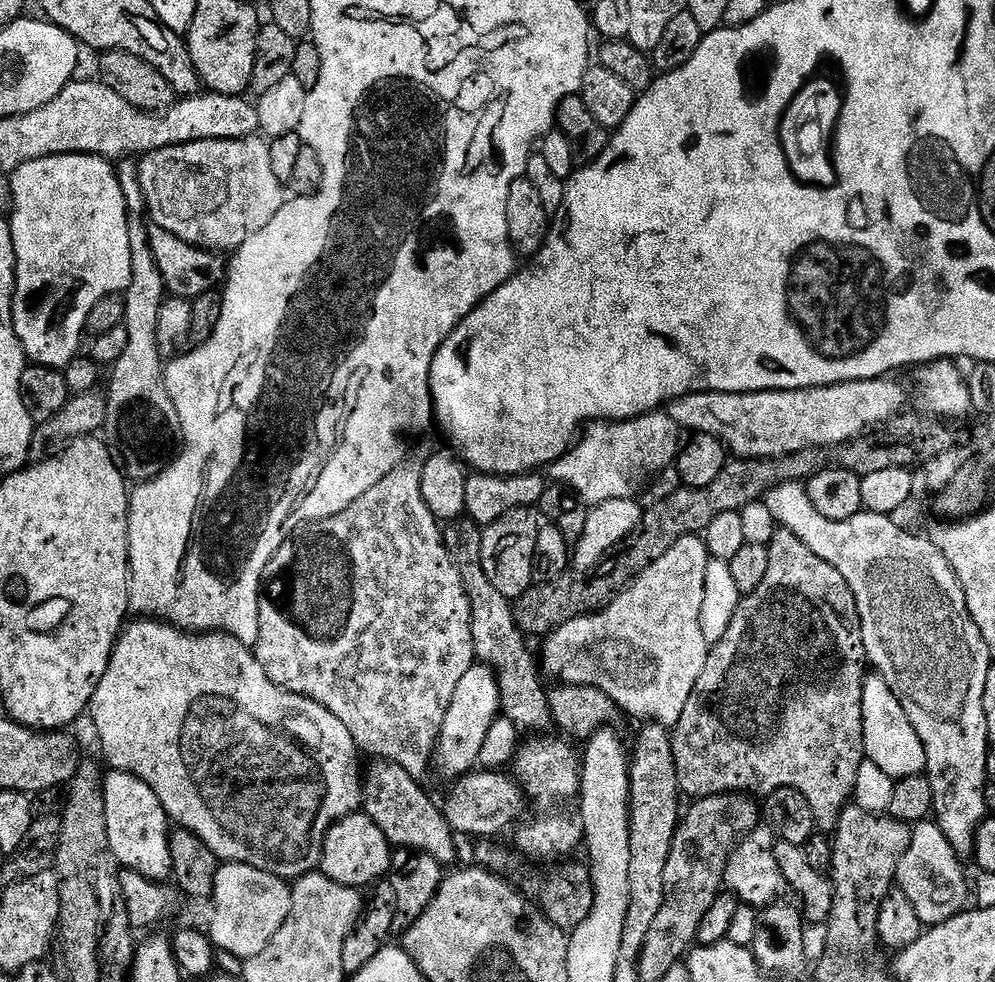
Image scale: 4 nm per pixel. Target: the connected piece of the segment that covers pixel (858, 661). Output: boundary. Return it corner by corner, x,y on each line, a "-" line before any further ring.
777,530
766,547
770,554
770,570
766,570
762,586
758,586
758,590
741,599
734,618
730,618
730,627
727,628
726,634
722,634
718,643
711,645
706,666
702,670
702,678
698,678
694,694
690,694
686,710
682,710
682,718
678,718
678,722
671,729
674,766
678,770
681,793
685,797
756,794
756,791
769,794
779,788
793,788
809,802
817,829
821,833
832,834
835,833
840,816
852,800
854,782
858,782
858,766
862,766
866,759
862,734
862,690
866,675
866,657
860,615
846,578
842,578
842,574
838,574
838,570
834,570
830,562
822,562
822,558
818,558
818,554
814,554
814,550
810,550
810,546
802,542
802,538
798,538
793,532

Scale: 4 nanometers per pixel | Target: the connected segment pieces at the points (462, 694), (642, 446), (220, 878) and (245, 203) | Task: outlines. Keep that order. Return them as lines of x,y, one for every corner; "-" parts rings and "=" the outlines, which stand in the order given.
477,662
462,682
458,682
458,690
454,690
454,702
450,702
450,710
446,710
446,722
442,722
440,741
436,743
434,764
444,776
459,778
468,775
480,763
480,751
484,749
486,734
490,734
490,726
501,715
500,691
498,682
491,668
485,668
=
664,410
635,416
633,420
593,423
583,429
582,435
566,454
562,454
562,458
550,465
551,479
575,492
589,506
614,498
633,499
647,476
662,471
667,464
669,467
678,455
671,434
660,429
668,423
668,414
=
221,863
214,878
214,890
210,901
211,907
216,909
212,912
212,928
210,935
213,944
222,952
229,952
244,961
252,956
262,954
266,946
270,946
270,938
282,930
282,922
286,922
286,914
290,914
292,905
292,889
289,881
280,880
274,874
266,874
266,870
258,870
254,866
245,864
=
259,135
247,136
241,140
195,140
189,144
166,146
162,150
143,153
139,165
142,194
148,207
147,215
150,217
151,223
155,227
166,230
178,238
182,238
182,242
190,242
194,246
206,249
207,252
218,252
221,254
235,252
237,248
242,246
242,242
246,242
246,238
258,234
258,230
262,230
266,226
266,222
270,222
270,218
274,218
274,214
278,214
278,210
282,210
282,206
286,203
286,195
284,196
284,190
286,192
285,185
273,173
273,167
270,166
268,144

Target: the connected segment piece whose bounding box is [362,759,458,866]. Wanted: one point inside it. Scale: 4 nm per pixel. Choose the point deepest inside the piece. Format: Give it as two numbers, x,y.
411,821

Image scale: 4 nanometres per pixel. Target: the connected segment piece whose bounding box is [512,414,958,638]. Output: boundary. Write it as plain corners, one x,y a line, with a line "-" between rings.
901,414
887,424
865,432
858,439
848,444
835,444
833,448
807,448
789,456
776,456
772,460
729,459
722,474
718,474
710,486
677,487
677,492
662,497
652,509
649,507
640,525
602,563
595,564
585,572
566,571
562,578
554,578
554,582
533,584
526,594
514,601
512,613
516,624
525,637
543,638
558,630
558,626
566,626
566,622
593,616
595,612
609,608
634,583
638,574
654,566
654,562
658,562
658,558
662,558
662,554
666,554
674,542
705,533
710,522
718,515
726,514
727,511
740,512
748,504
761,501
779,484
806,482
814,474
831,467
841,468
861,478
895,468
920,470
956,442
957,433
952,433
940,421
943,419
923,420
920,416
908,415

